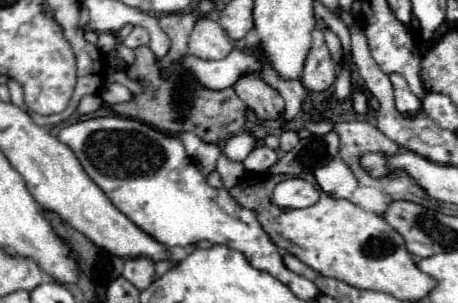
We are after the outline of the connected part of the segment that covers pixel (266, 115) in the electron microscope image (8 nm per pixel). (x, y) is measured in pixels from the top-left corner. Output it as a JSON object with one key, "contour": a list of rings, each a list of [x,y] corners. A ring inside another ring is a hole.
{"contour":[[[255,75],[241,77],[235,83],[235,93],[261,121],[273,121],[283,115],[285,109],[283,97]]]}

